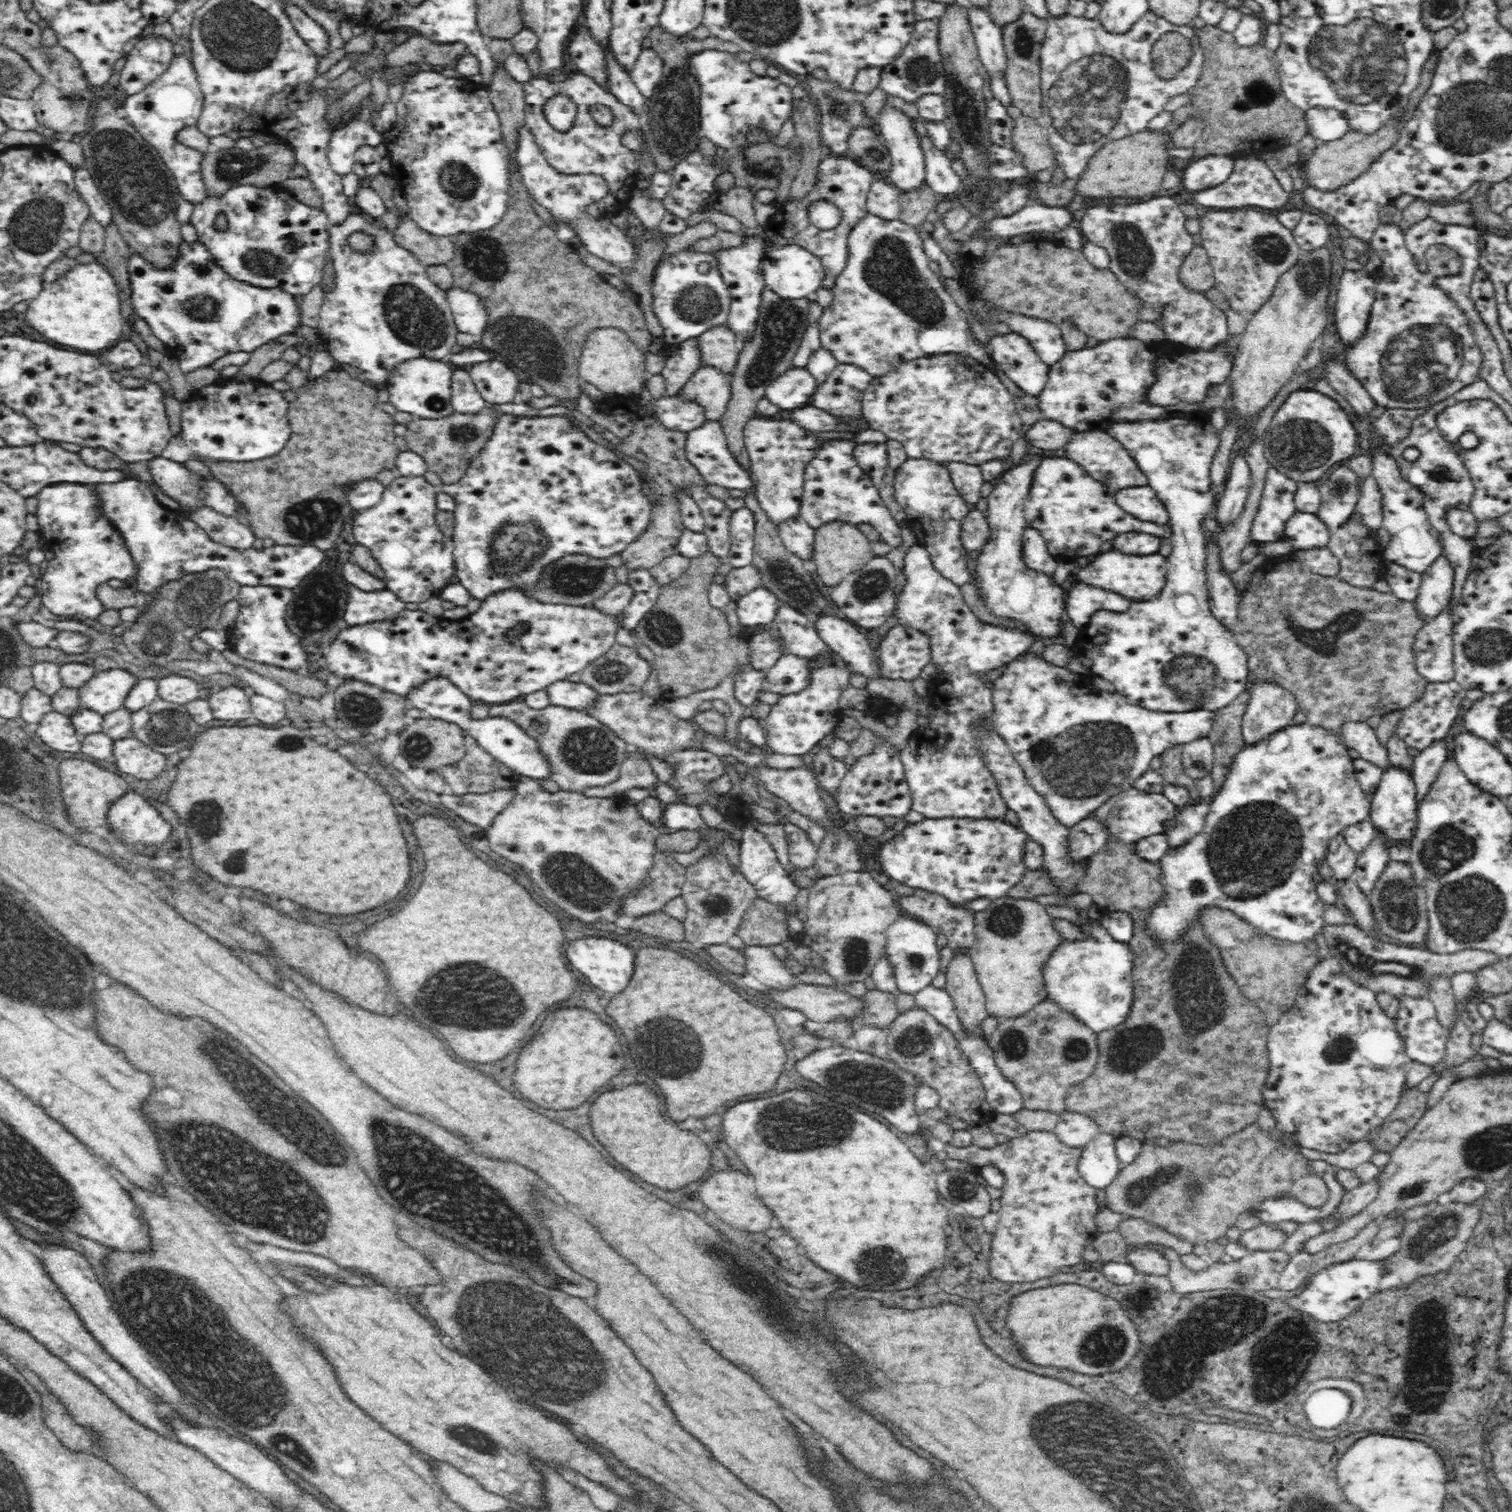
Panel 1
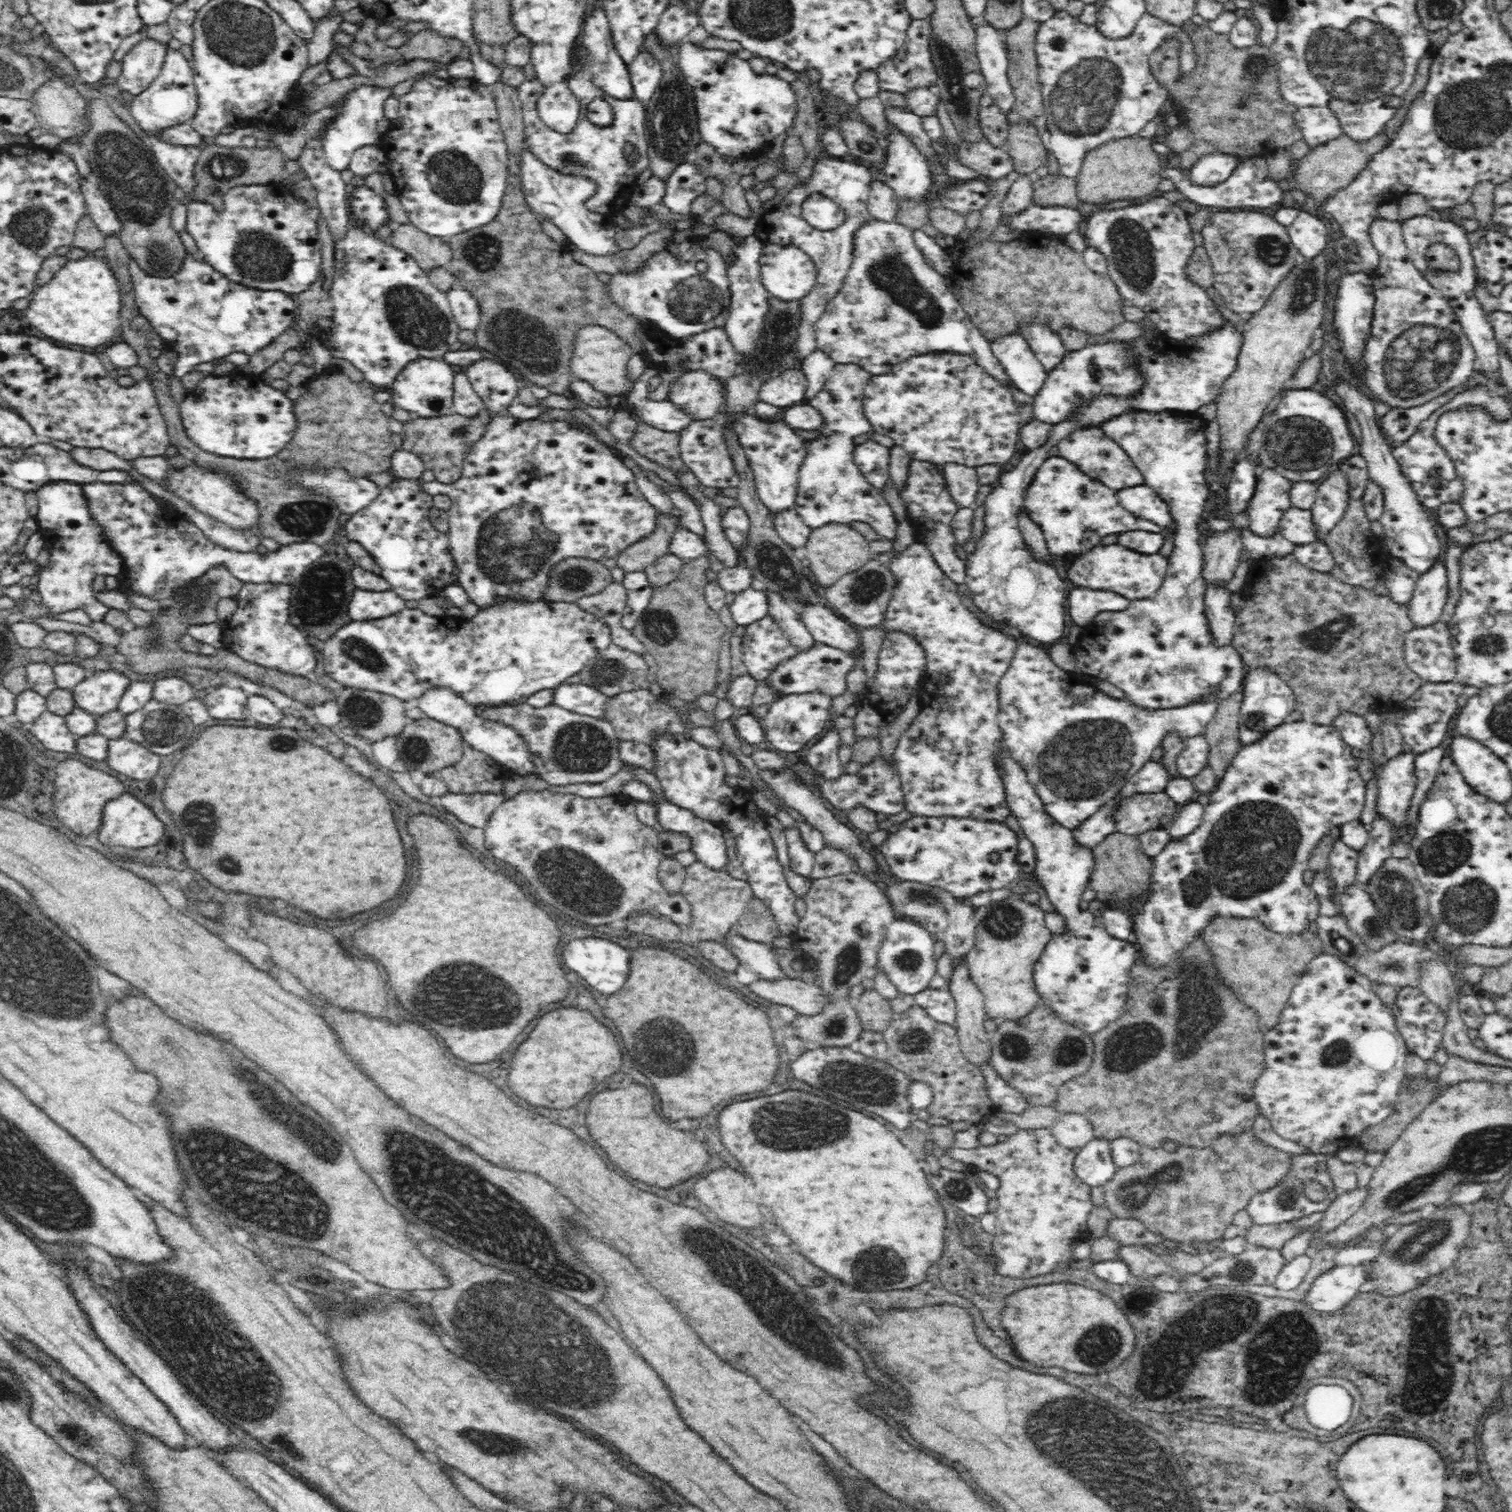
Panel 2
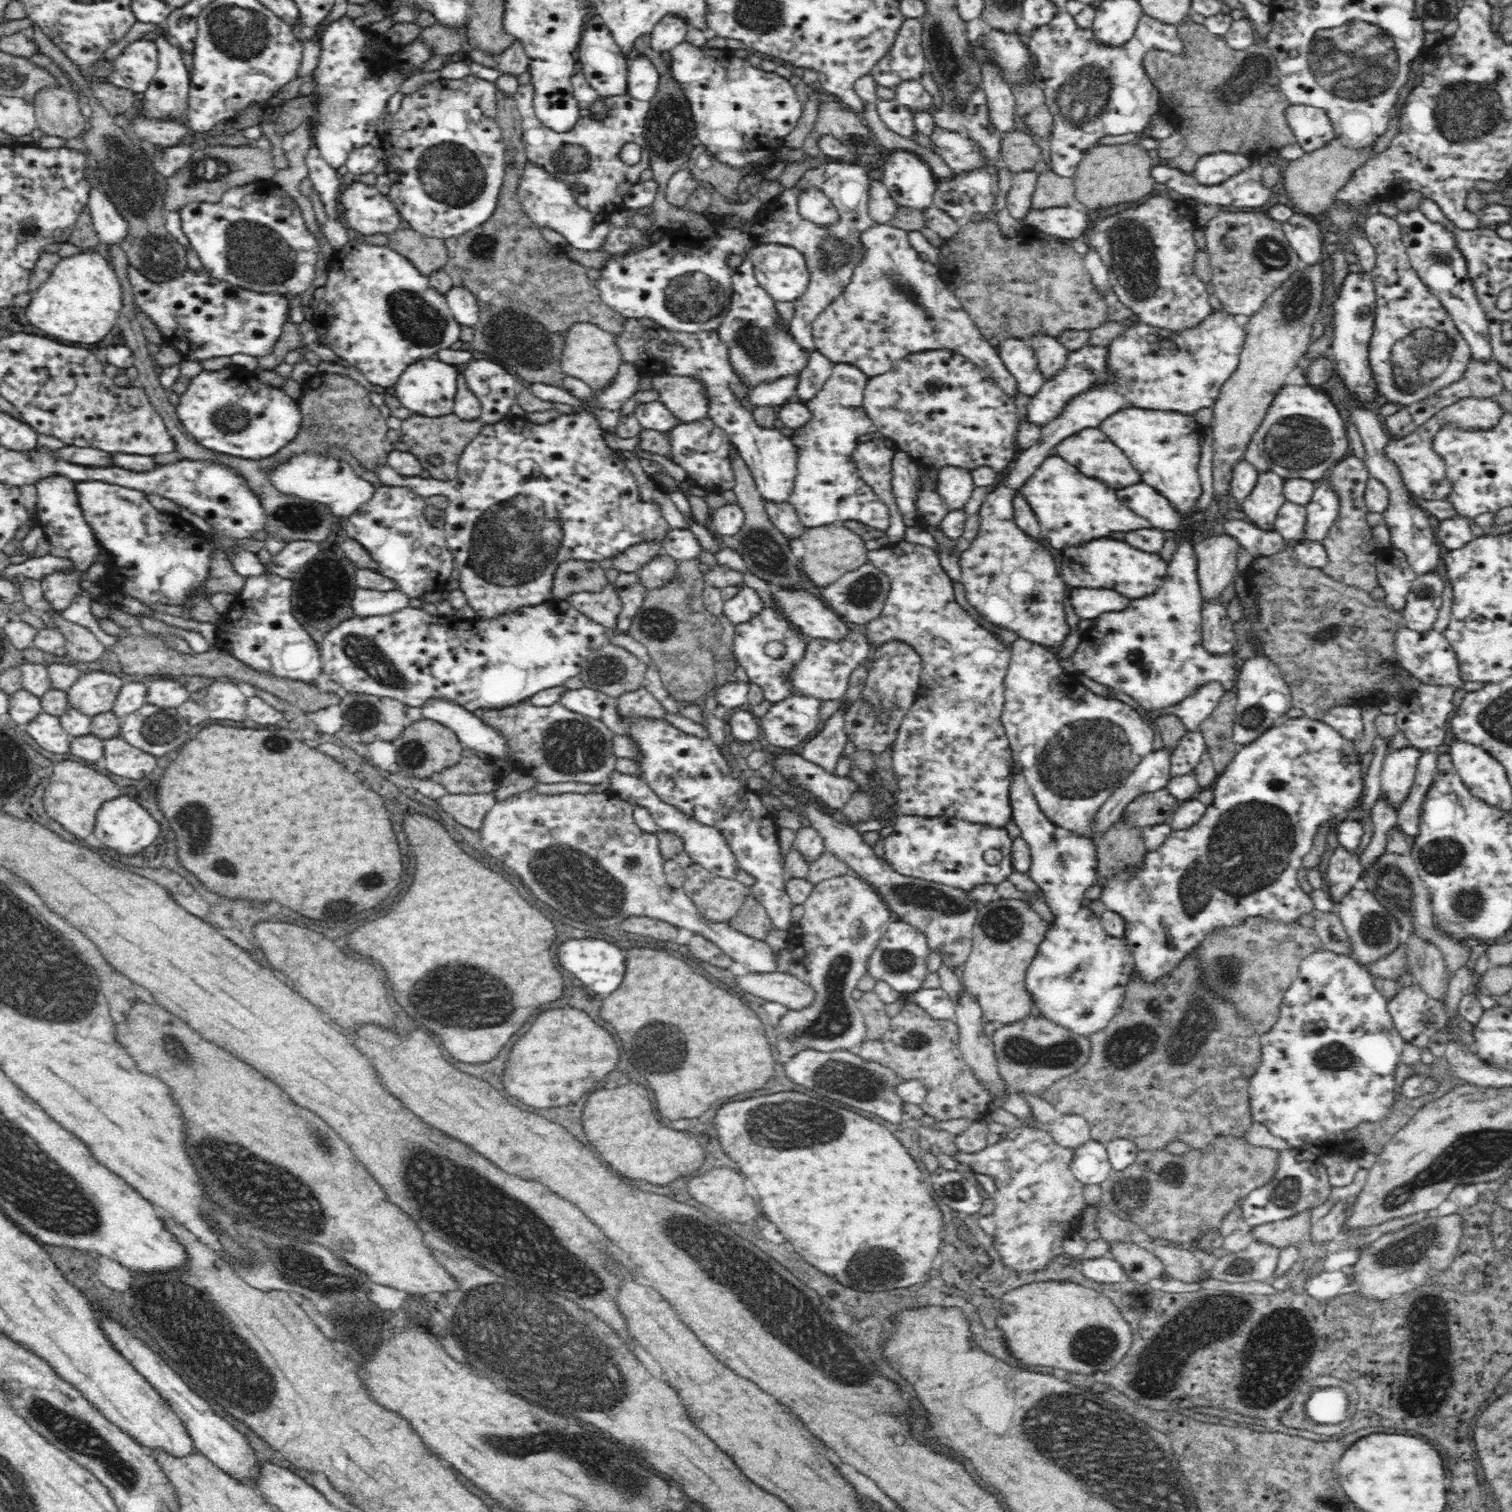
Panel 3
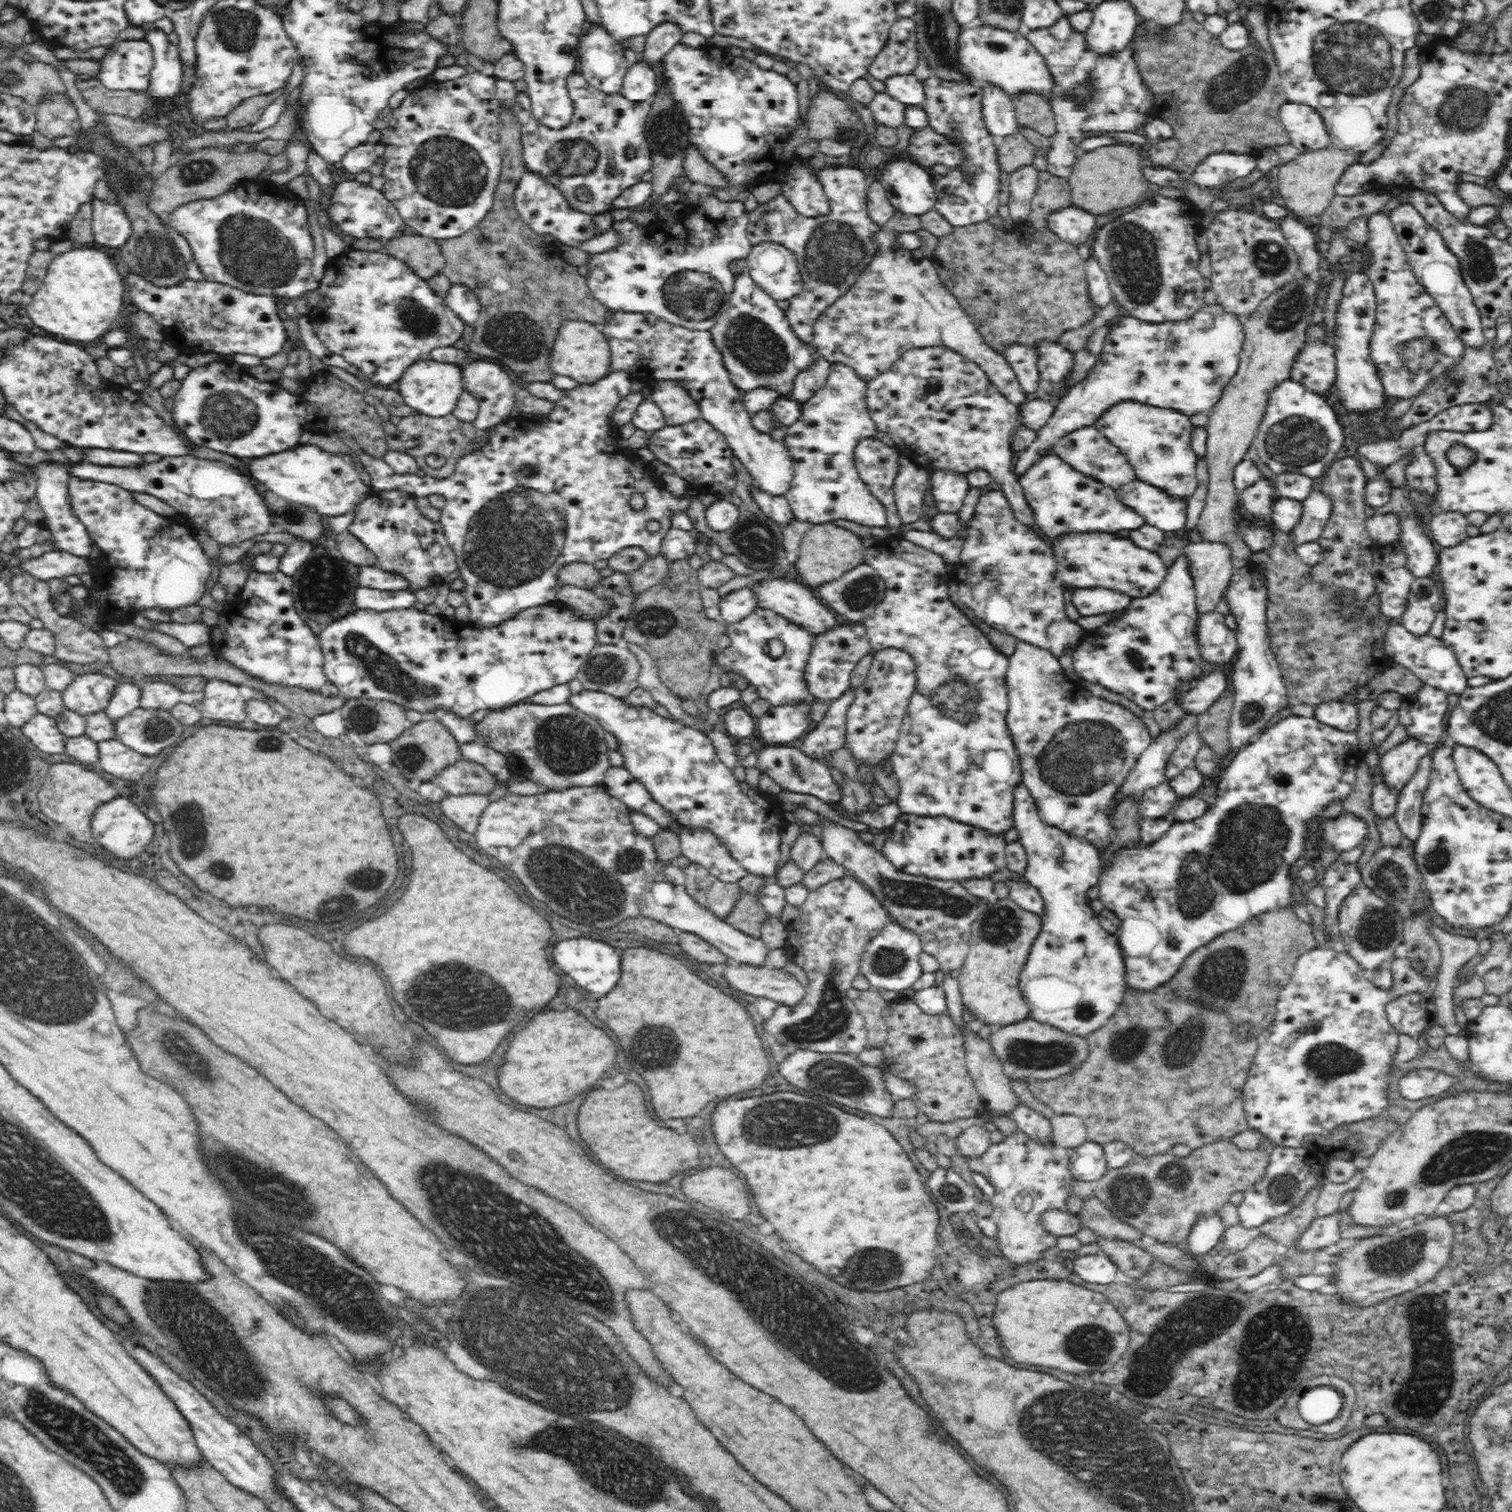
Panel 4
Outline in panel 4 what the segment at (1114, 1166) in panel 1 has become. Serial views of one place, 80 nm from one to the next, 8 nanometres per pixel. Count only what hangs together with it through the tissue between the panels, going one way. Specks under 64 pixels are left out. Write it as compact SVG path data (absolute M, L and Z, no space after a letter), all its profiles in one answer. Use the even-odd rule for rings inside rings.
M1086 1141L1072 1149L1070 1170L1080 1182L1096 1182L1109 1171L1108 1161L1101 1144Z

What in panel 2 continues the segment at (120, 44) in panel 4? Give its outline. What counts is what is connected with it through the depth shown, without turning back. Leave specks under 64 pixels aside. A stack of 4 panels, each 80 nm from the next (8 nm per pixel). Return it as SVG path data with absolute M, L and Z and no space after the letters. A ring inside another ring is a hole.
M144 37L123 56L117 86L134 96L151 86L162 72L168 48L168 43Z

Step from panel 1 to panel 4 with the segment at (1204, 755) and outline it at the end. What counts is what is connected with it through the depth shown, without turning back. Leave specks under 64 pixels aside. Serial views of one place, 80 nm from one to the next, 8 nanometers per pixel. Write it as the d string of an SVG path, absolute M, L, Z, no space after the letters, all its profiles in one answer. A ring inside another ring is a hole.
M1197 729L1185 734L1177 742L1176 748L1168 760L1166 777L1172 779L1183 774L1187 769L1195 768L1197 756L1202 747L1203 739Z

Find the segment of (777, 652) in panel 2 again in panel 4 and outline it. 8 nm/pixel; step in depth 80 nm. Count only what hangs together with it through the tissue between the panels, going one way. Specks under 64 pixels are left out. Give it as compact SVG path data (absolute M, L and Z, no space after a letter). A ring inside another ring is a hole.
M762 606L756 608L748 618L725 624L725 632L731 638L731 645L713 656L716 664L720 664L723 669L723 676L730 670L738 677L746 678L749 684L756 688L758 696L768 700L771 706L793 704L794 701L810 701L810 703L816 701L803 680L803 668L809 659L814 638L812 634L786 620L776 611ZM773 638L781 640L785 646L784 654L780 657L770 657L764 651L764 646Z

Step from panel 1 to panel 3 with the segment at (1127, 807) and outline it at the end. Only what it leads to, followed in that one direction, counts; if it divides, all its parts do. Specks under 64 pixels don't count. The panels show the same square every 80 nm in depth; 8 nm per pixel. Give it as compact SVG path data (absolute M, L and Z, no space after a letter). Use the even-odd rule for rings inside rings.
M1166 788L1136 796L1121 812L1121 821L1134 830L1156 827L1168 823L1180 802L1176 801Z

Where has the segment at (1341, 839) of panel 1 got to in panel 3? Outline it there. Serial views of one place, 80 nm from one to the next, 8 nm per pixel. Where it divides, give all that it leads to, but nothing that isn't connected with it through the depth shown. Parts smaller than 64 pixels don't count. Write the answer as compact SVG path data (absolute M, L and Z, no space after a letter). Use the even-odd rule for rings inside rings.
M1342 845L1334 848L1332 856L1328 858L1326 880L1328 893L1337 904L1352 890L1352 887L1362 878L1363 869L1359 857L1352 854Z

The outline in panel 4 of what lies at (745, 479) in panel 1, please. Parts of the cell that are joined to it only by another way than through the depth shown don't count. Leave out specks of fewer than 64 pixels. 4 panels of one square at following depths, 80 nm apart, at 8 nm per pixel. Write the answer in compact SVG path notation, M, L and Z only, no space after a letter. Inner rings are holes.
M697 419L682 425L667 425L663 430L650 435L645 447L654 454L659 469L661 464L672 467L674 474L680 475L689 488L698 494L722 497L734 493L737 478L732 464L733 450L724 434L705 419Z

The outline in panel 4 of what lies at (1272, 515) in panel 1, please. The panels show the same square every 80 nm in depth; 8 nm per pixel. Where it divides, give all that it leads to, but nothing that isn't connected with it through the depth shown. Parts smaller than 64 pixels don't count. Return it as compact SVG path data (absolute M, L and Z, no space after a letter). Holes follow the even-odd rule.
M1262 477L1254 486L1240 492L1238 502L1246 508L1249 518L1266 527L1272 526L1272 510L1274 510L1276 500L1280 498L1281 496L1276 491L1275 481L1270 482L1268 478Z

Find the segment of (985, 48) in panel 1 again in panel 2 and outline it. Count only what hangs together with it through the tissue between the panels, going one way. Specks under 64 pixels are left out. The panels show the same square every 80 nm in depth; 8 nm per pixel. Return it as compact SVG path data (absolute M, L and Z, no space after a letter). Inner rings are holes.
M982 20L976 24L975 47L990 95L996 105L1008 114L1013 109L1014 95L1007 75L1009 58L1005 46L1005 30Z

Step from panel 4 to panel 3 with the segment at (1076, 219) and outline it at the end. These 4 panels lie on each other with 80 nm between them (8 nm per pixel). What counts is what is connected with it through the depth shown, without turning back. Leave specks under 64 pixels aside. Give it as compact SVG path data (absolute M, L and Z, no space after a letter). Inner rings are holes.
M1060 206L1036 209L1031 207L1020 223L1040 229L1046 234L1062 239L1082 239L1090 223L1082 207Z

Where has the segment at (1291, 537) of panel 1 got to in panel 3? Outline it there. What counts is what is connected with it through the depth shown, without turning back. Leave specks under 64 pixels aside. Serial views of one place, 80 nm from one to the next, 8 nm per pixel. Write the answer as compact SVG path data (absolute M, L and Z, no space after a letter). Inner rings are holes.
M1286 501L1278 512L1275 520L1275 530L1287 541L1299 543L1306 539L1306 507Z

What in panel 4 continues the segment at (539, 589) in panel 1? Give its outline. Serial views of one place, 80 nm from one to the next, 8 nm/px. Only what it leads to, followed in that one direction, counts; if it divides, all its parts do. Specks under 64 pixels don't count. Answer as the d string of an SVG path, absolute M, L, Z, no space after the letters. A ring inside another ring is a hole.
M572 562L562 566L557 572L555 588L576 587L584 590L594 590L602 584L603 577L594 564Z

